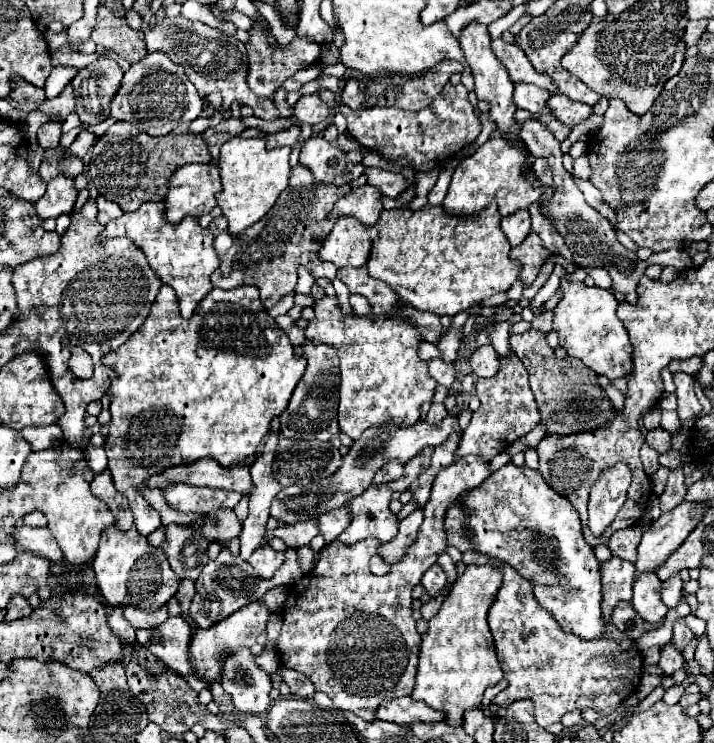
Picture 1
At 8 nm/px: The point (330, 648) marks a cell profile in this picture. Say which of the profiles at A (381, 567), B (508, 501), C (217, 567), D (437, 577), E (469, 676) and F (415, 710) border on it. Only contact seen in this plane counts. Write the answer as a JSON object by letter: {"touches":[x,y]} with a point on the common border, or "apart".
{"A":{"touches":[373,572]},"B":{"touches":[474,488]},"C":{"touches":[296,580]},"D":{"touches":[426,570]},"E":{"touches":[416,666]},"F":{"touches":[388,700]}}

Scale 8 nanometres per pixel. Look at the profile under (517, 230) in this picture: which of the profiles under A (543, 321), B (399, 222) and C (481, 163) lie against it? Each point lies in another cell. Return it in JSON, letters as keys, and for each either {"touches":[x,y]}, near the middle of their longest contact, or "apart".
{"A":"apart","B":{"touches":[504,234]},"C":{"touches":[514,212]}}

